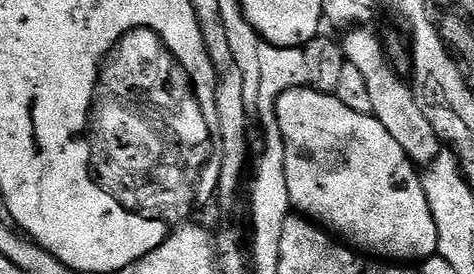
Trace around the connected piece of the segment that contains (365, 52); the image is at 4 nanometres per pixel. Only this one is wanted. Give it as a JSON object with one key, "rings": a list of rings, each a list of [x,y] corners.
{"rings":[[[356,26],[346,33],[347,37],[342,37],[343,56],[347,63],[357,66],[357,71],[365,78],[365,87],[369,89],[369,99],[371,99],[373,110],[371,115],[389,130],[393,139],[401,145],[401,150],[411,159],[416,166],[426,166],[435,159],[440,151],[441,145],[433,126],[429,126],[429,118],[425,118],[425,113],[421,106],[417,106],[417,98],[411,93],[410,83],[403,80],[391,57],[387,55],[384,41],[379,40],[379,36],[367,26]]]}

